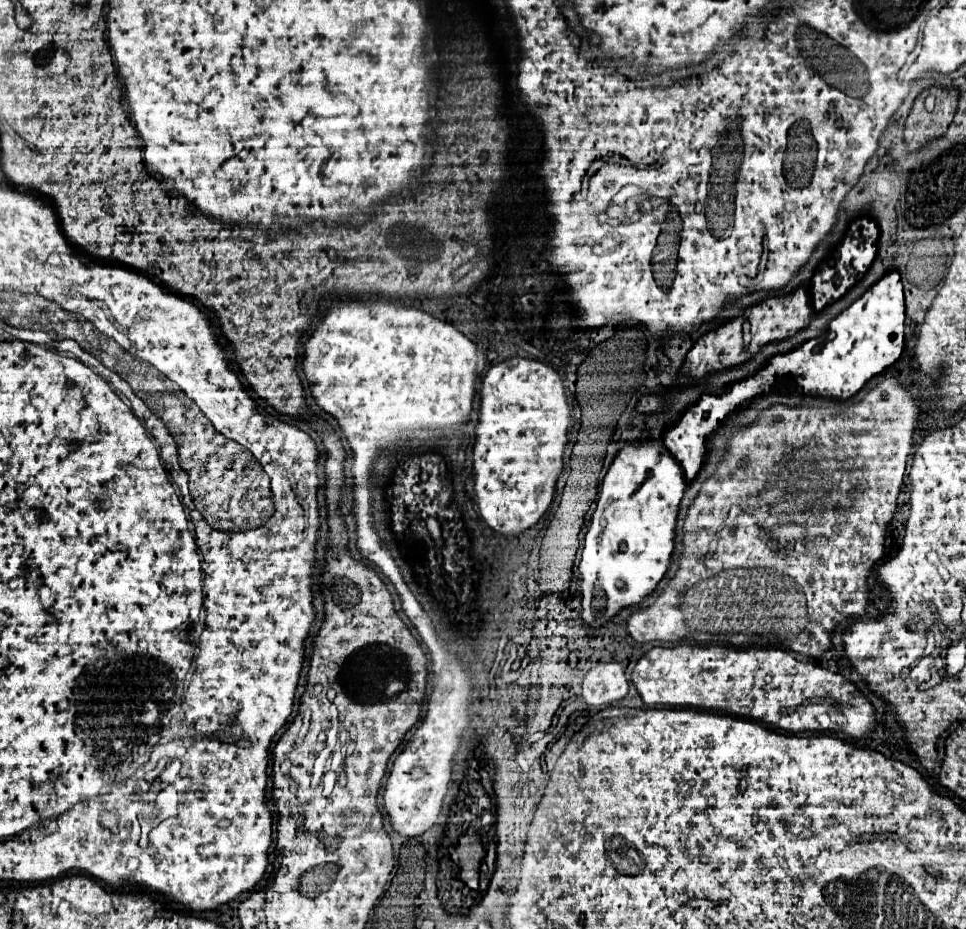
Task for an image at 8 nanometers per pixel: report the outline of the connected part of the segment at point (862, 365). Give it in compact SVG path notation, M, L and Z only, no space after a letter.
M893 267L829 323L829 331L835 335L833 365L819 365L817 379L793 379L795 390L809 396L849 399L873 375L879 375L883 369L887 369L901 357L903 321L905 321L903 281L899 271Z

